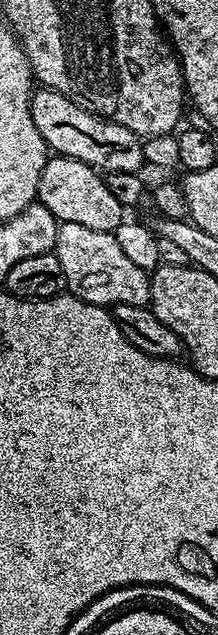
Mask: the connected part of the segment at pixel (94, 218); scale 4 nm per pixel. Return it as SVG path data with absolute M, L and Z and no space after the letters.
M53 155L49 159L48 165L42 170L38 200L39 203L46 205L61 222L78 222L82 226L90 226L103 232L113 231L121 222L119 215L111 216L104 209L107 204L110 204L105 177L89 164L72 160L68 156Z

